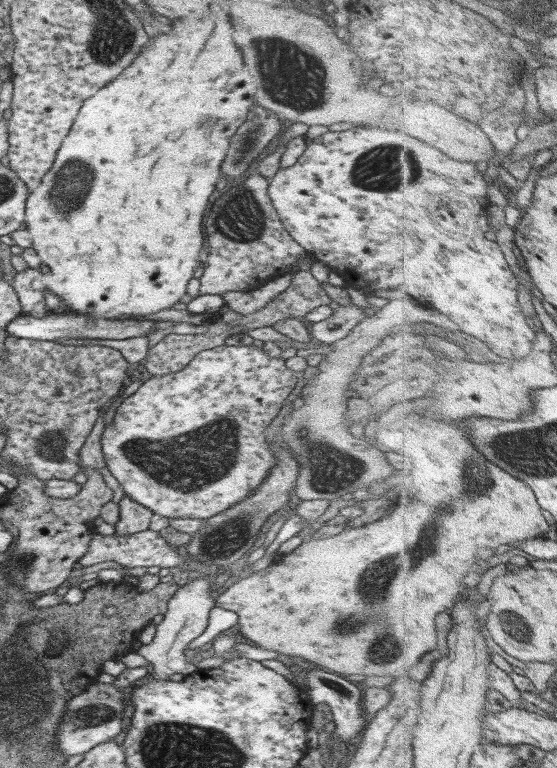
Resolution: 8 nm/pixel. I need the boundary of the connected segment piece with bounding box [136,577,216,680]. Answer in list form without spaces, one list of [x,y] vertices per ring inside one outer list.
[[[193,577],[185,585],[181,586],[167,602],[165,615],[155,620],[155,635],[151,642],[142,645],[136,654],[139,654],[151,668],[153,679],[168,679],[170,674],[177,672],[179,675],[190,675],[197,670],[193,662],[187,662],[183,657],[183,651],[187,644],[195,640],[207,627],[207,618],[211,609],[216,607],[215,598],[211,598],[211,579],[207,577]]]

